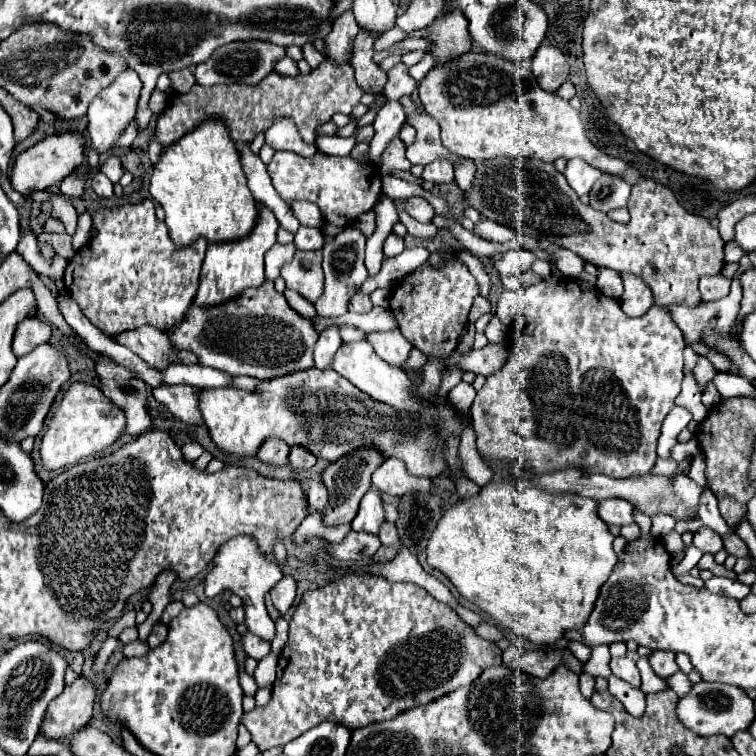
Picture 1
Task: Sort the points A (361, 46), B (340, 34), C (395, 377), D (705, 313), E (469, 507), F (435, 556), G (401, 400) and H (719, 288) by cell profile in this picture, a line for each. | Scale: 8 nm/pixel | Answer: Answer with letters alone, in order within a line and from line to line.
A
B
C G
D
E F
H

